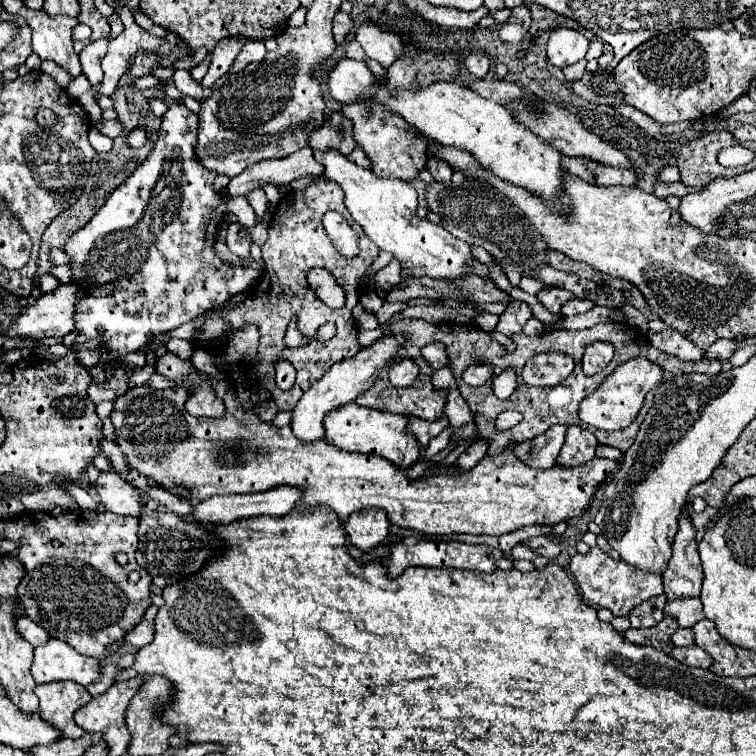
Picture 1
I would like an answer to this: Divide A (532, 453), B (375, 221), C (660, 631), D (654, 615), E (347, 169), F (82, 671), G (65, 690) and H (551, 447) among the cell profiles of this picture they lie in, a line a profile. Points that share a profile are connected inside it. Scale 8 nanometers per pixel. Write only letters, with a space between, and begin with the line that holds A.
A H
B E
C
D
F
G

